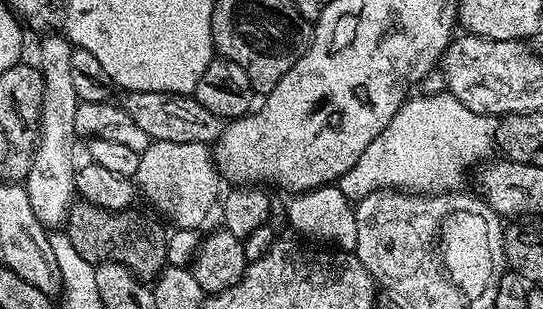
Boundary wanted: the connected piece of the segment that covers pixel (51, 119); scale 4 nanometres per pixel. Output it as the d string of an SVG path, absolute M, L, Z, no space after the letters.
M62 33L51 34L39 46L39 59L37 65L43 72L43 107L39 113L39 132L35 143L35 155L31 161L31 167L25 179L29 204L33 204L33 212L37 220L48 228L59 228L66 223L67 213L71 211L73 203L76 201L75 192L75 172L77 161L75 162L75 120L77 118L77 108L79 107L79 97L73 88L73 75L71 73L71 51L73 47Z

